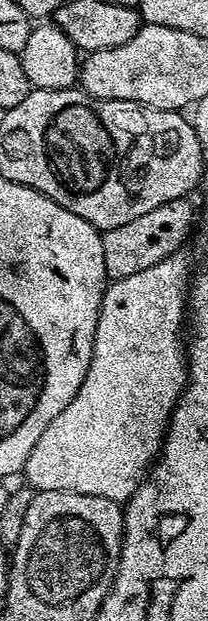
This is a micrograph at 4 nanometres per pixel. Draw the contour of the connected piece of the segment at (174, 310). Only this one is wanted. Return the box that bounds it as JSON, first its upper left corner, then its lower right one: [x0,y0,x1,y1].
[21,252,189,503]

